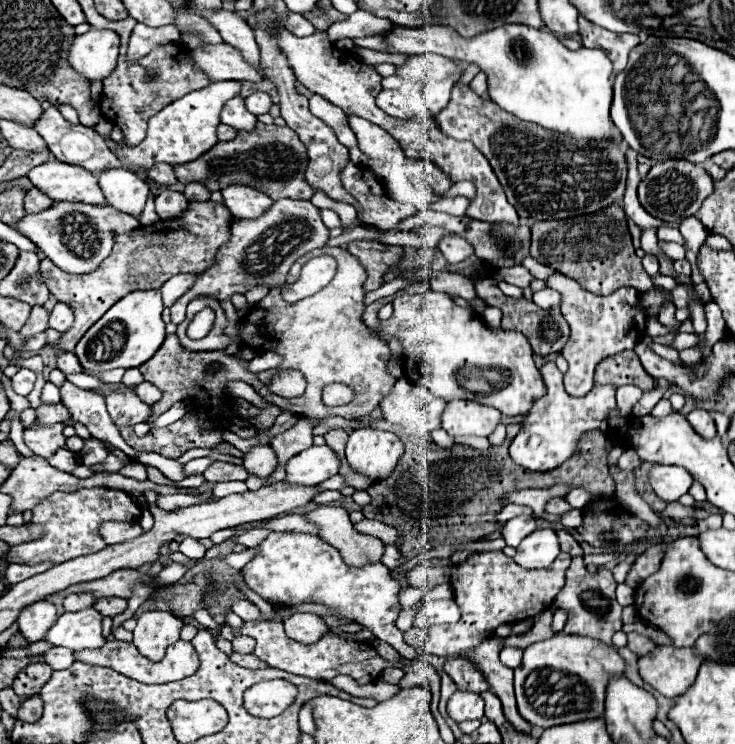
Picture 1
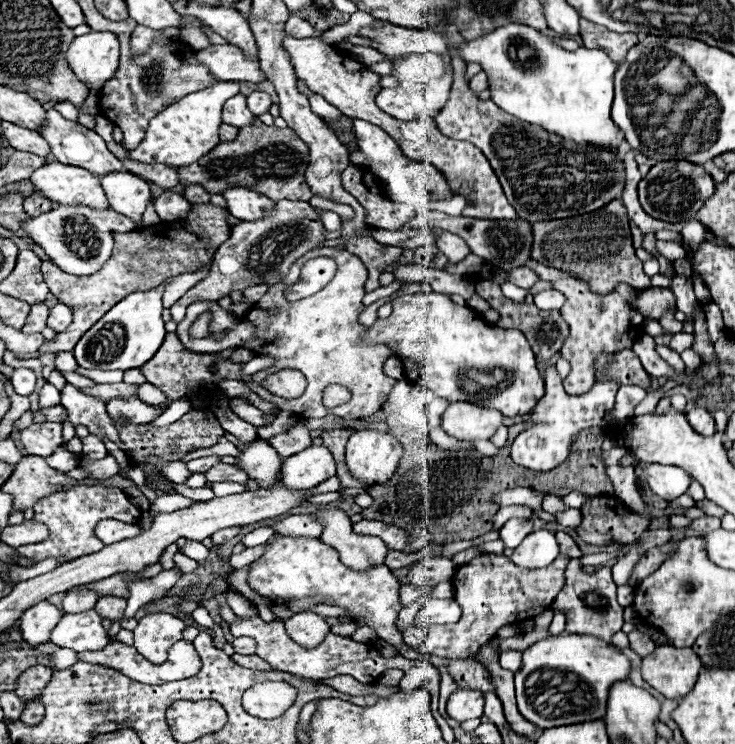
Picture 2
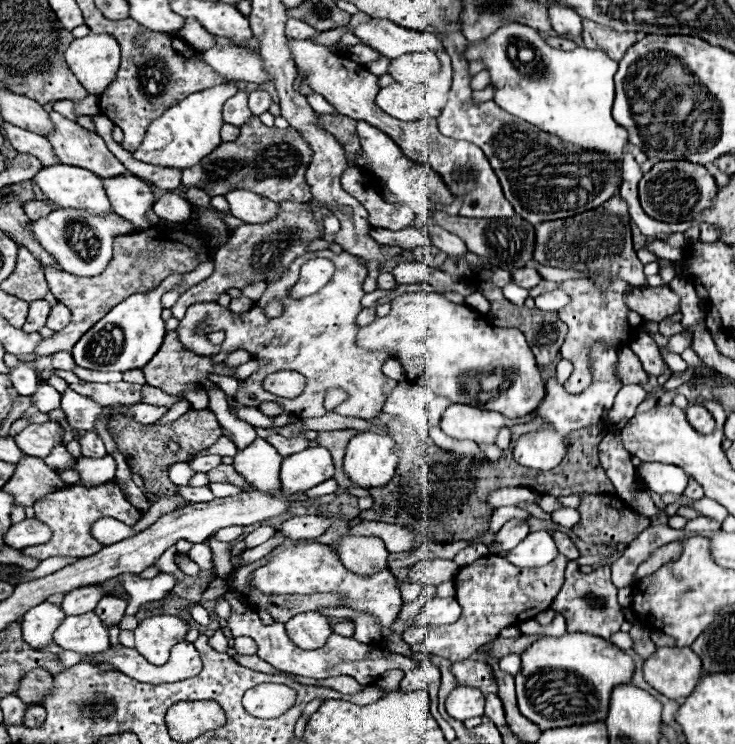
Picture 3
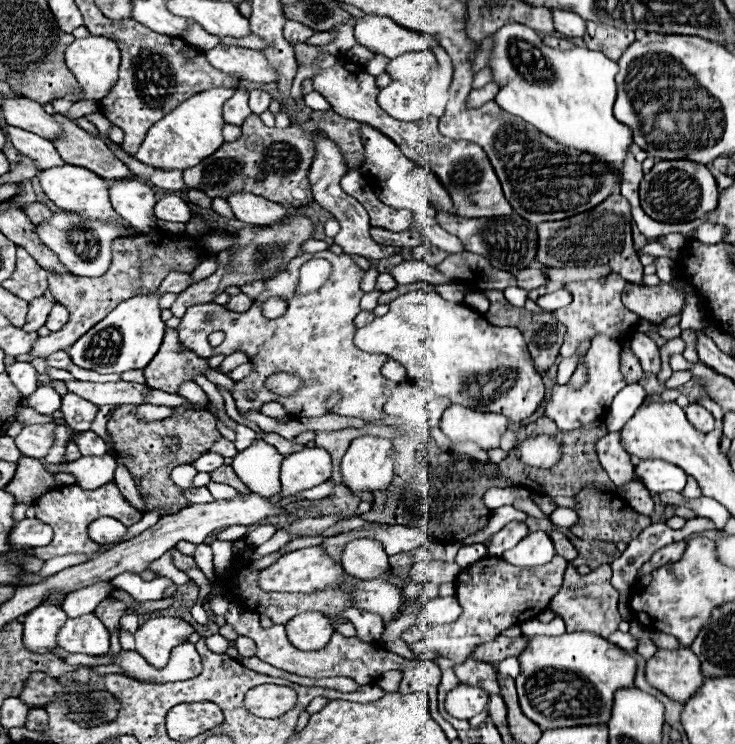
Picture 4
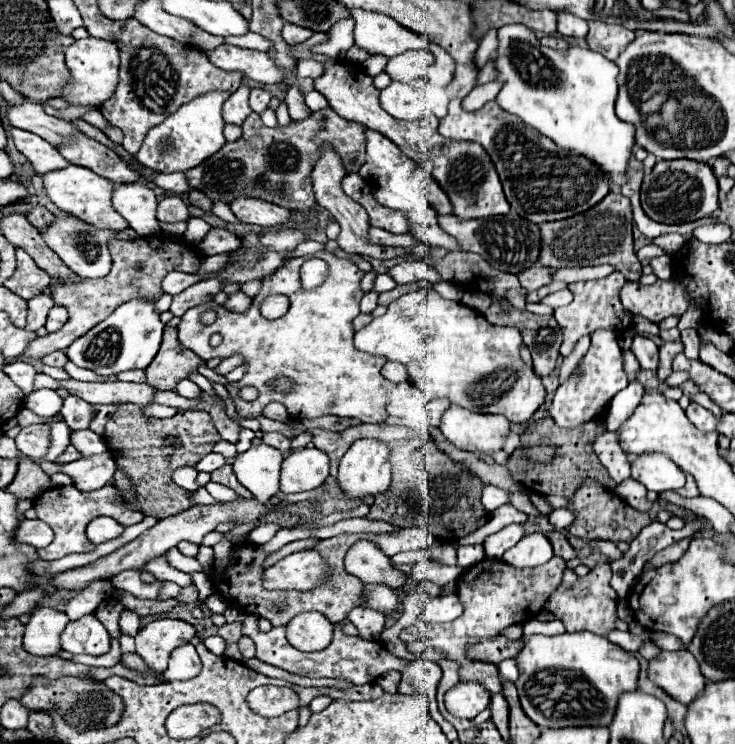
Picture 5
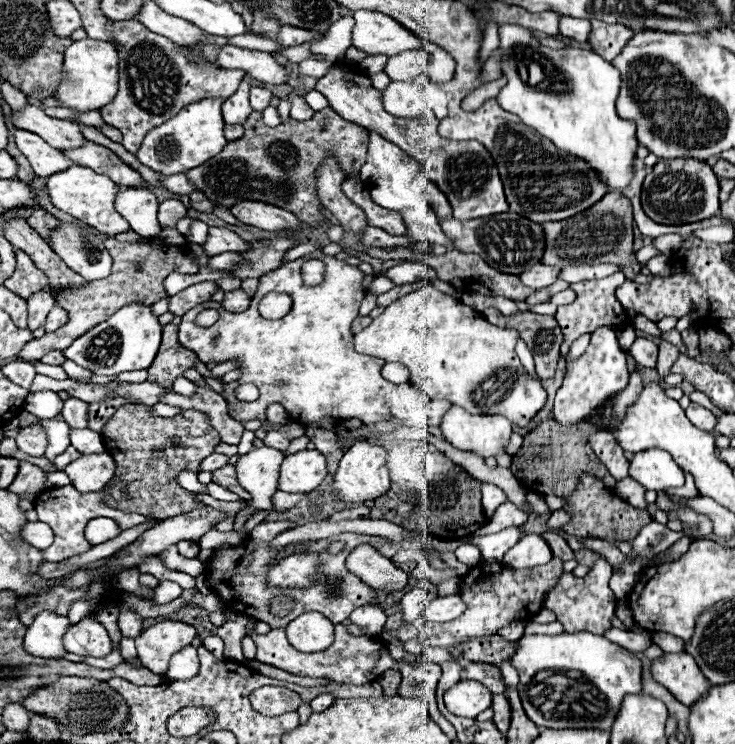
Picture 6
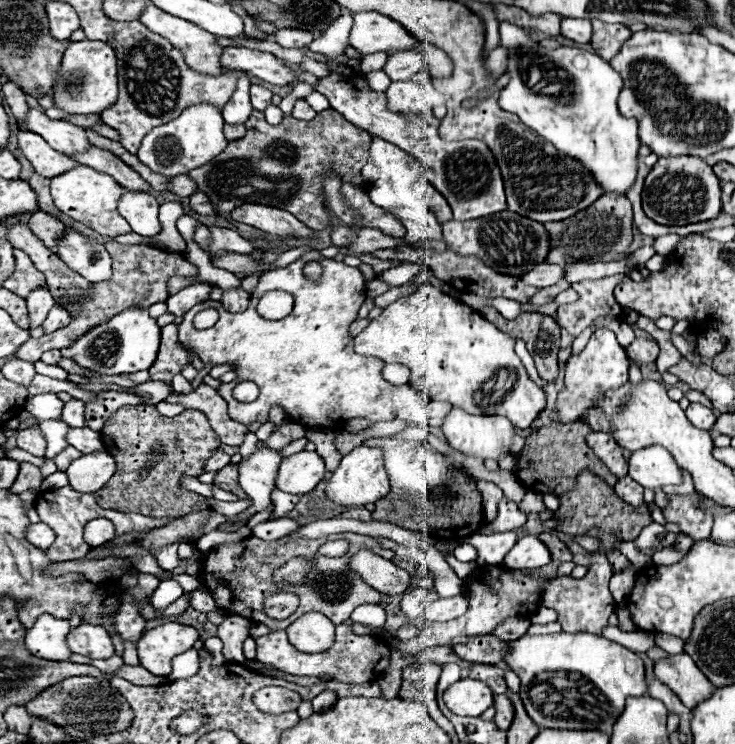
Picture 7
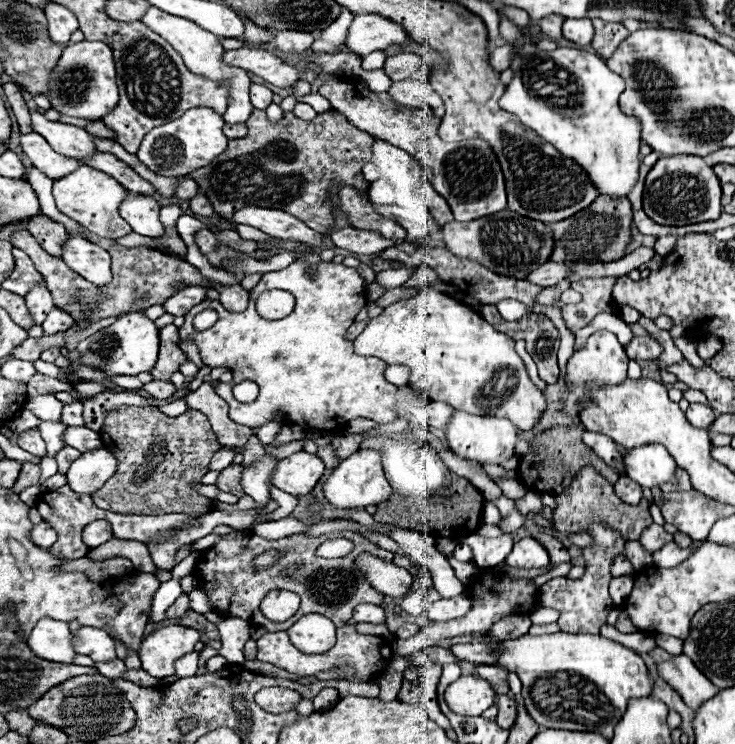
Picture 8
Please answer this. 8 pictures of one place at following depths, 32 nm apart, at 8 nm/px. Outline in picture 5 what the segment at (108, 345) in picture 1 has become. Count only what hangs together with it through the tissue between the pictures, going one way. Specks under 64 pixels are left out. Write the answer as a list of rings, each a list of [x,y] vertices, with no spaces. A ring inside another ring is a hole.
[[[172,272],[170,276],[164,278],[164,282],[162,282],[162,292],[178,294],[178,292],[186,290],[188,286],[192,286],[192,284],[196,284],[196,282],[200,282],[200,280],[212,278],[212,276],[214,276],[214,274],[208,274],[208,276],[204,276],[204,278],[196,278],[194,274],[190,276],[190,274],[176,274],[176,272]],[[134,298],[130,302],[120,304],[106,320],[96,324],[90,332],[80,336],[66,354],[70,362],[80,368],[94,370],[96,374],[120,374],[126,370],[144,370],[150,360],[154,360],[160,342],[162,342],[164,324],[160,322],[160,314],[156,312],[156,300]]]

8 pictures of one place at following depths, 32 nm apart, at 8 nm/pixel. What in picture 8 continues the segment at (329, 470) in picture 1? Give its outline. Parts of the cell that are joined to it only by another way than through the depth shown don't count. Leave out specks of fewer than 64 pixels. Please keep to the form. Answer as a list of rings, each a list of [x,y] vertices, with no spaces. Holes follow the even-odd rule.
[[[296,452],[278,462],[272,484],[292,496],[304,496],[314,490],[324,474],[324,462],[310,452]]]

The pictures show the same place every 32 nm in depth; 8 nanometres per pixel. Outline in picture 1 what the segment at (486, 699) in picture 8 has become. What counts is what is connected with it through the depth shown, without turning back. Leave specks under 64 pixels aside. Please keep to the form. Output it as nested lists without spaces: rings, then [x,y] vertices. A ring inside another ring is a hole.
[[[458,690],[448,700],[448,716],[456,722],[480,720],[484,716],[484,700],[476,692]]]

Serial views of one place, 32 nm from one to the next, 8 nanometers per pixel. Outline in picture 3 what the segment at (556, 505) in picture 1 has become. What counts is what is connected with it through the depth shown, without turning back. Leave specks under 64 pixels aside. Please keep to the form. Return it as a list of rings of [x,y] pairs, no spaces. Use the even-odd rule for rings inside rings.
[[[542,496],[540,502],[538,502],[538,506],[540,506],[544,512],[548,512],[548,514],[552,514],[552,512],[564,508],[564,506],[554,498],[554,496]]]

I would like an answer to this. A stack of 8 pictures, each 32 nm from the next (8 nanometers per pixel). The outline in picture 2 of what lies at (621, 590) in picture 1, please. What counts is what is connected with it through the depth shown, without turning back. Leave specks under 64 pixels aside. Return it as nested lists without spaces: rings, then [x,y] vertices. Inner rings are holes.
[[[629,585],[617,587],[617,601],[622,607],[632,605],[634,600],[634,590]]]

